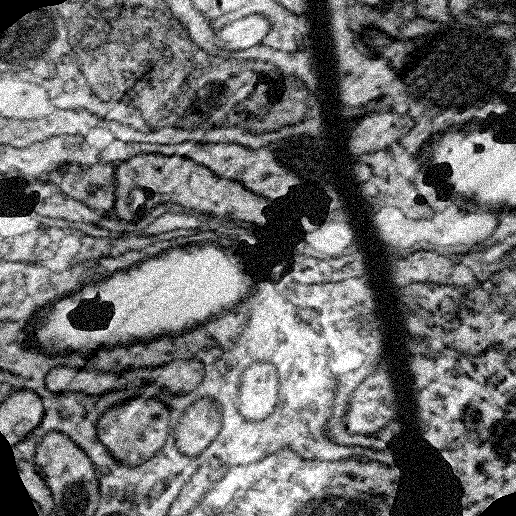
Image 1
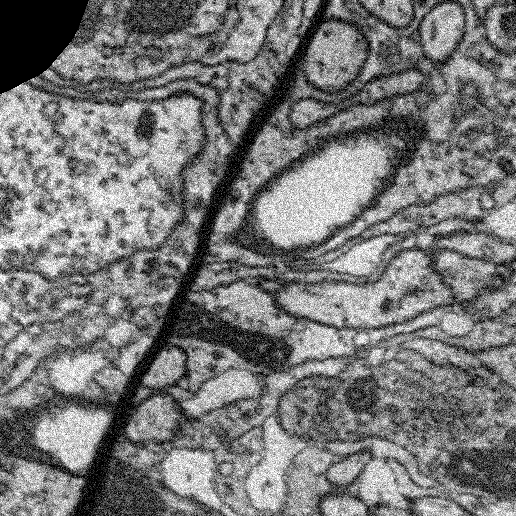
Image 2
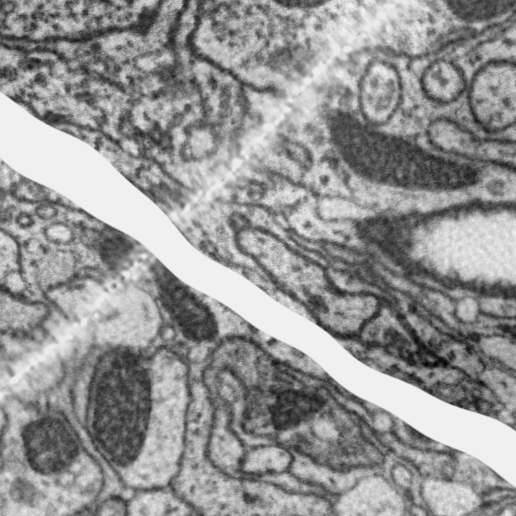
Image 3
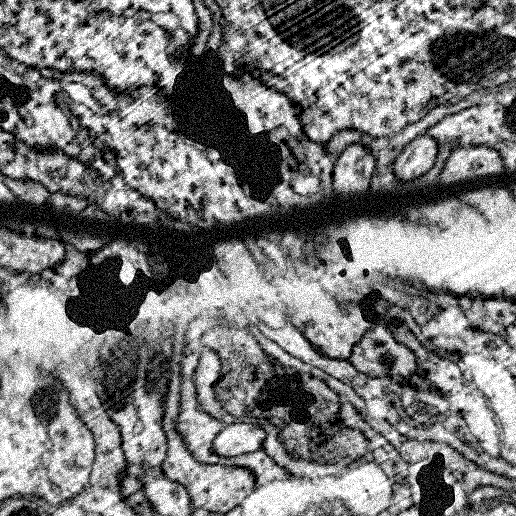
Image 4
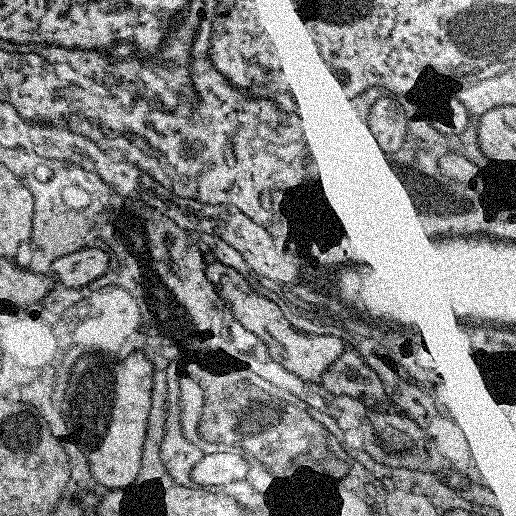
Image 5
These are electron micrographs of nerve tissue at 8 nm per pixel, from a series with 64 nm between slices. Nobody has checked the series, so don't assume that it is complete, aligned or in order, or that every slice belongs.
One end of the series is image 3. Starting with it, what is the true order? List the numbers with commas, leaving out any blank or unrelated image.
3, 5, 4, 1, 2

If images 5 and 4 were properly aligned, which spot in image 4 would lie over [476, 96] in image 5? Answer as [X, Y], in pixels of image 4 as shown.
[455, 128]

